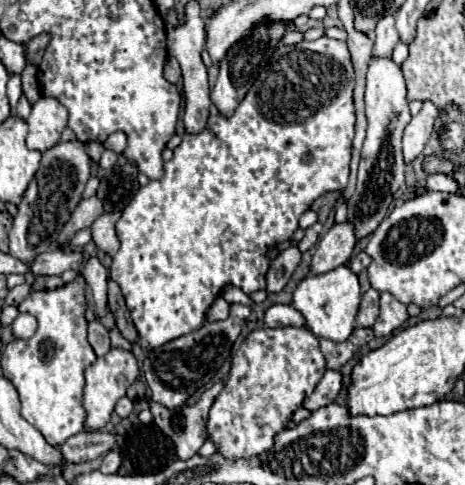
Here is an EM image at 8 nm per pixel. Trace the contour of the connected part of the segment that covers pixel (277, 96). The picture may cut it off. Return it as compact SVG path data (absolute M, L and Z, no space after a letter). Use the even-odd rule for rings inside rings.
M324 36L314 42L278 46L234 114L222 116L212 110L202 132L182 136L174 156L164 162L164 176L138 188L116 224L122 246L112 258L110 278L118 282L148 350L202 328L210 306L226 286L236 286L248 296L264 290L268 250L292 240L298 218L318 196L346 188L356 120L352 88L354 70L346 42Z

